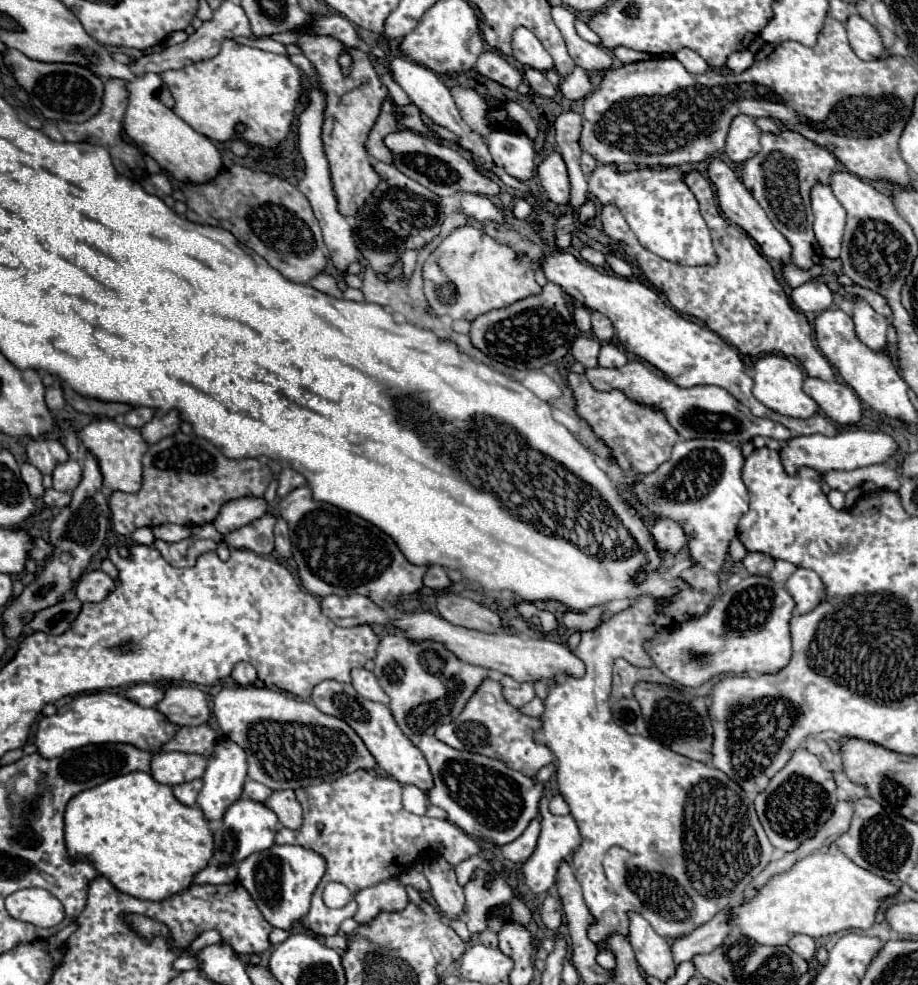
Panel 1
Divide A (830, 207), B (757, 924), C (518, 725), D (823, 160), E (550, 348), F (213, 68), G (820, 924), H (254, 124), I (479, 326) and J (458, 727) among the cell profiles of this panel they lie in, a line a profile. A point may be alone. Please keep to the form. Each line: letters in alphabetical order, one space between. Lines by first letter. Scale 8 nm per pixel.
A
B G
C J
D
E I
F H

